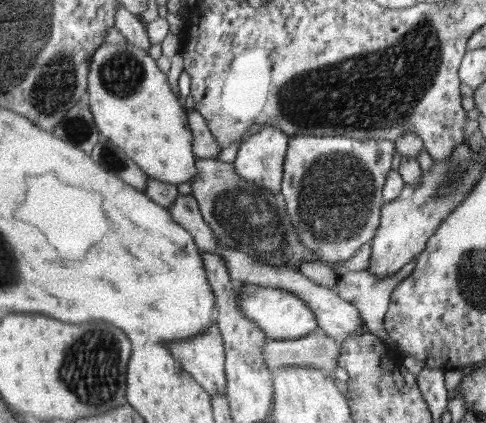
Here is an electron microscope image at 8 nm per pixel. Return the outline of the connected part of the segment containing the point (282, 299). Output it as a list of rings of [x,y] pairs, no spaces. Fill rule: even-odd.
[[[253,284],[239,287],[237,302],[247,318],[253,320],[269,340],[295,340],[318,329],[314,310],[295,294],[277,288],[263,288]]]

